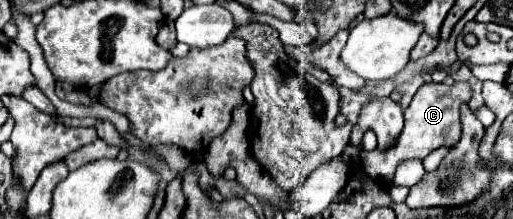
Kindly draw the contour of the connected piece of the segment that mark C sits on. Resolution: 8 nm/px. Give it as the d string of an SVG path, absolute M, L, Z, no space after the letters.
M453 83L453 85L423 85L411 105L405 109L405 127L397 139L397 143L387 151L361 151L361 161L371 175L371 179L381 183L391 183L395 169L401 161L407 159L425 159L433 149L447 145L453 147L461 137L461 125L459 125L459 105L463 101L469 101L471 87L467 83Z

